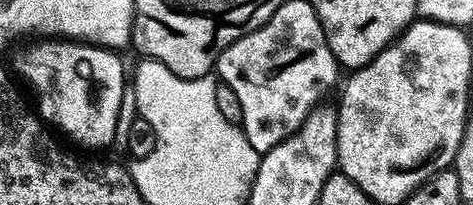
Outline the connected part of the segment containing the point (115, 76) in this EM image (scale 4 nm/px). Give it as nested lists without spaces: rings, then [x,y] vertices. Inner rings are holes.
[[[43,39],[33,44],[35,45],[24,51],[23,58],[19,61],[19,73],[35,88],[35,97],[39,100],[39,106],[37,106],[39,116],[43,118],[48,126],[54,127],[60,134],[63,132],[65,136],[72,137],[79,145],[88,145],[91,149],[105,148],[114,139],[115,132],[118,129],[120,132],[121,129],[121,121],[119,125],[119,108],[123,105],[123,61],[119,57],[122,56],[118,52],[97,45],[88,45],[70,39]]]

